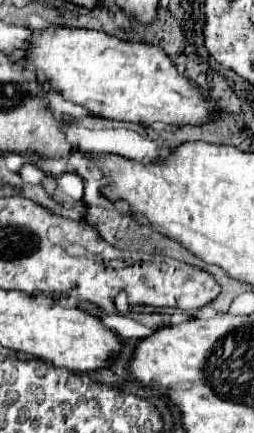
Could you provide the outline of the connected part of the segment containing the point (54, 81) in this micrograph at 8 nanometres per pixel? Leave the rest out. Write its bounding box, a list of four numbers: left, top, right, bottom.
[25,27,215,125]

